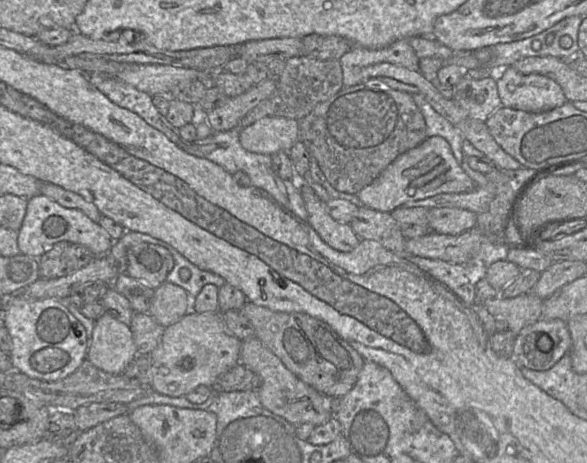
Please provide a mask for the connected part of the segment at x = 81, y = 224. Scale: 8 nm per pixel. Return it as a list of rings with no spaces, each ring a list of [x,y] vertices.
[[[41,194],[29,199],[22,226],[18,230],[17,243],[20,253],[40,258],[54,244],[61,241],[83,245],[96,257],[106,255],[115,242],[104,228],[88,218],[82,211],[63,207]]]

